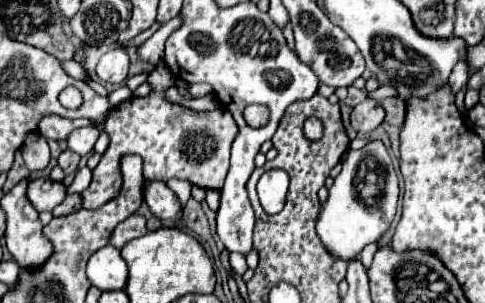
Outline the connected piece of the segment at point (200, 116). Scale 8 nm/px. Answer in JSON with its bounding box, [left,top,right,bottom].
[39,61,237,209]

